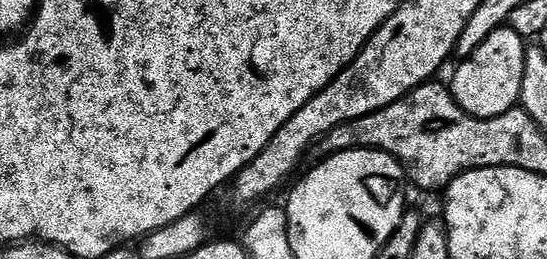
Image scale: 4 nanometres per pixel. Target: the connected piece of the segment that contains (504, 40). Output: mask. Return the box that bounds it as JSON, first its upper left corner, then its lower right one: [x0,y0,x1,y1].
[449,26,528,120]

